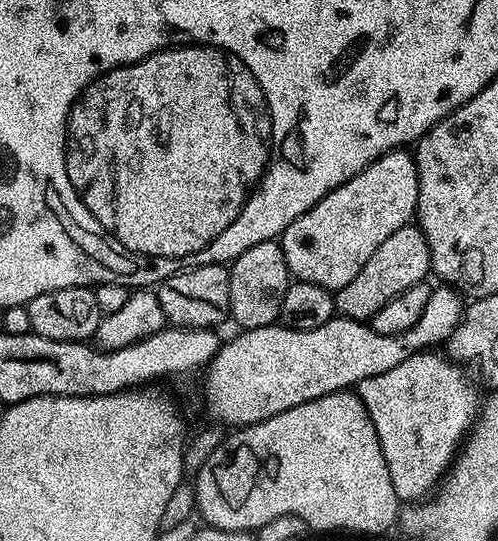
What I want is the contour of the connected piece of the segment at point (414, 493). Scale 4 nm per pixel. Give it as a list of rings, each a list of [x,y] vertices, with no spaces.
[[[426,351],[411,355],[403,359],[399,367],[391,367],[391,371],[383,371],[383,375],[371,375],[371,379],[363,379],[355,386],[357,396],[367,407],[371,423],[375,423],[379,447],[383,447],[383,459],[387,459],[391,487],[395,487],[395,495],[401,503],[420,502],[440,486],[479,412],[477,389],[461,370],[464,368],[456,360],[445,355],[440,357],[437,353]]]

